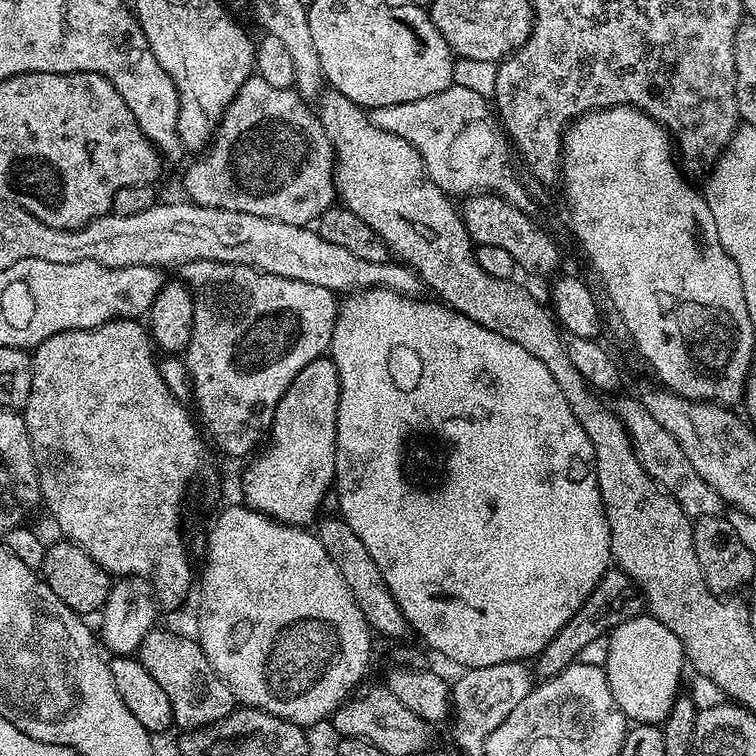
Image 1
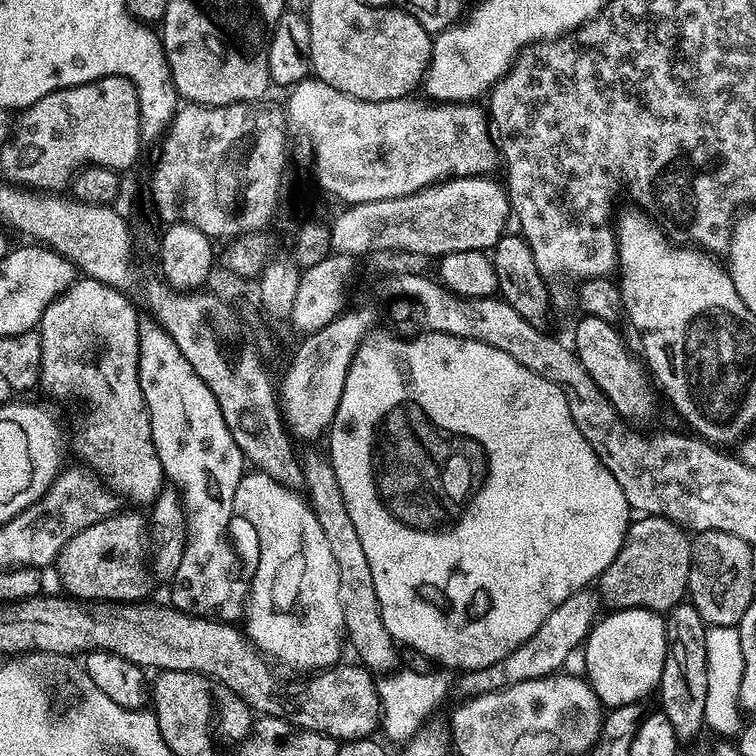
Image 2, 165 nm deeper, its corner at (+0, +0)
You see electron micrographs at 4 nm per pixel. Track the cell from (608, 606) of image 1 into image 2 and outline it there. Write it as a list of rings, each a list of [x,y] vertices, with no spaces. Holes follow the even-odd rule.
[[[641,515],[636,519],[629,523],[622,550],[600,575],[598,592],[608,610],[645,608],[666,614],[688,596],[692,541],[685,529],[665,516]]]

